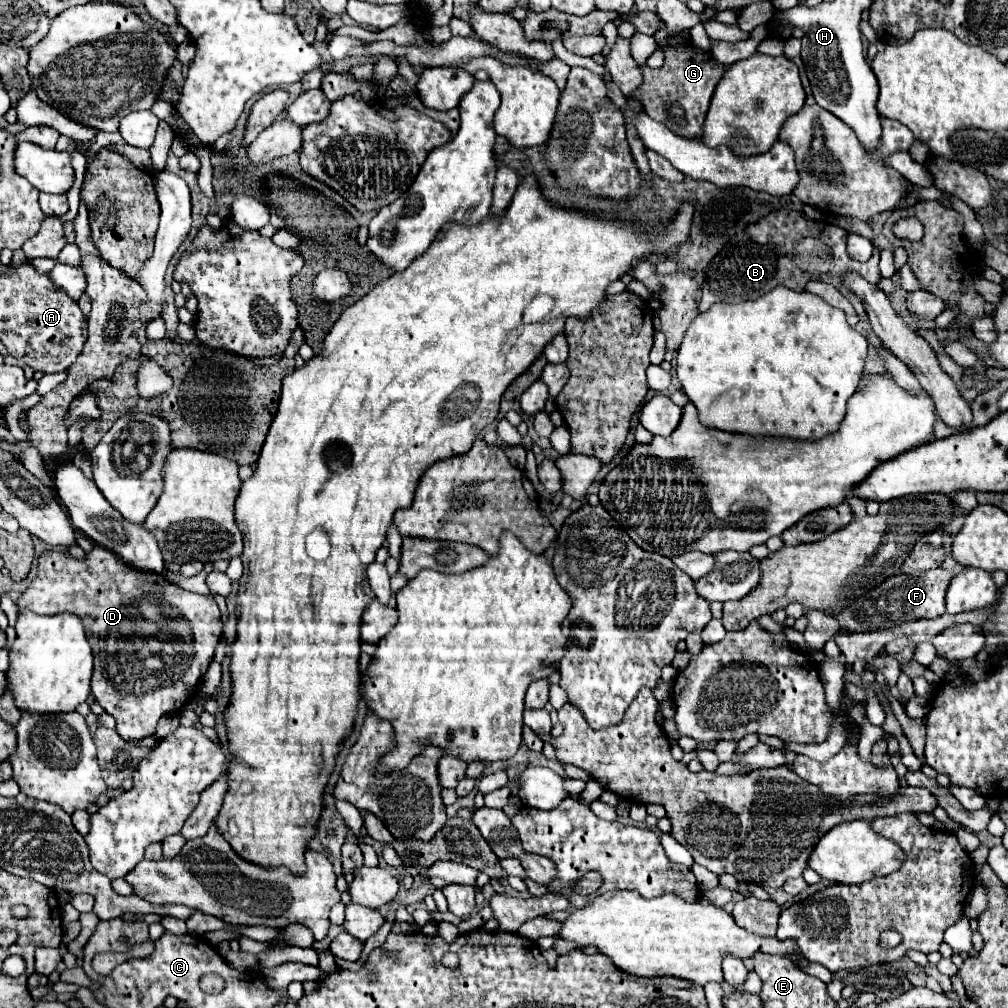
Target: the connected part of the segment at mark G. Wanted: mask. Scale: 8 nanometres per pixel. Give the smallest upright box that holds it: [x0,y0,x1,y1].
[632,38,726,138]

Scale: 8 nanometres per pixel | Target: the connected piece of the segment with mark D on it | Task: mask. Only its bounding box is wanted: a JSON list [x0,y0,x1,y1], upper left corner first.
[18,544,222,740]

